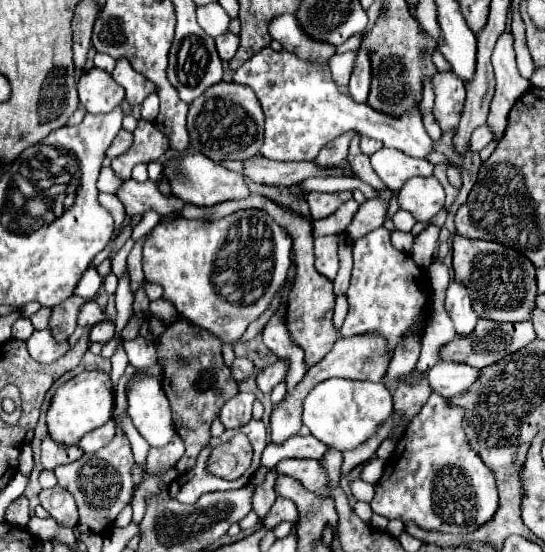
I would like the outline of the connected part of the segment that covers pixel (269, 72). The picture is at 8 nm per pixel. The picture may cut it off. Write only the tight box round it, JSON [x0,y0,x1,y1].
[233,48,433,162]

